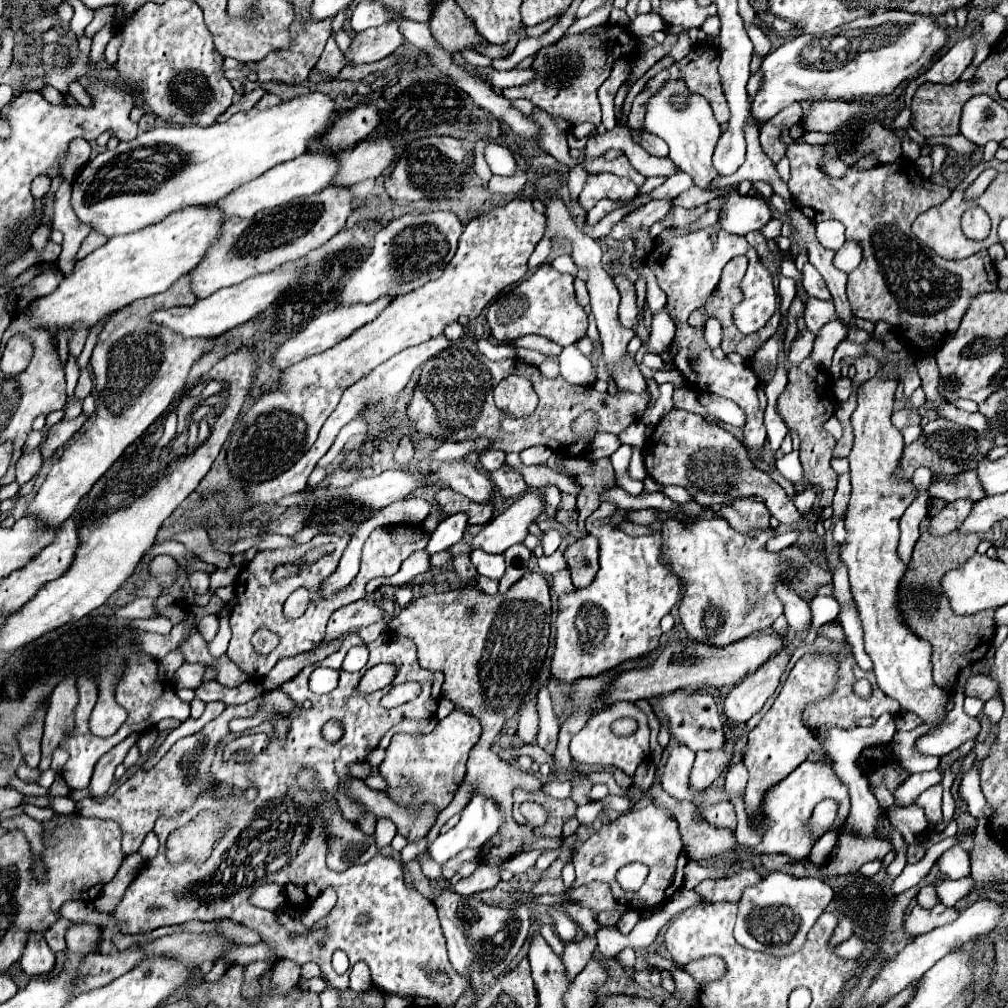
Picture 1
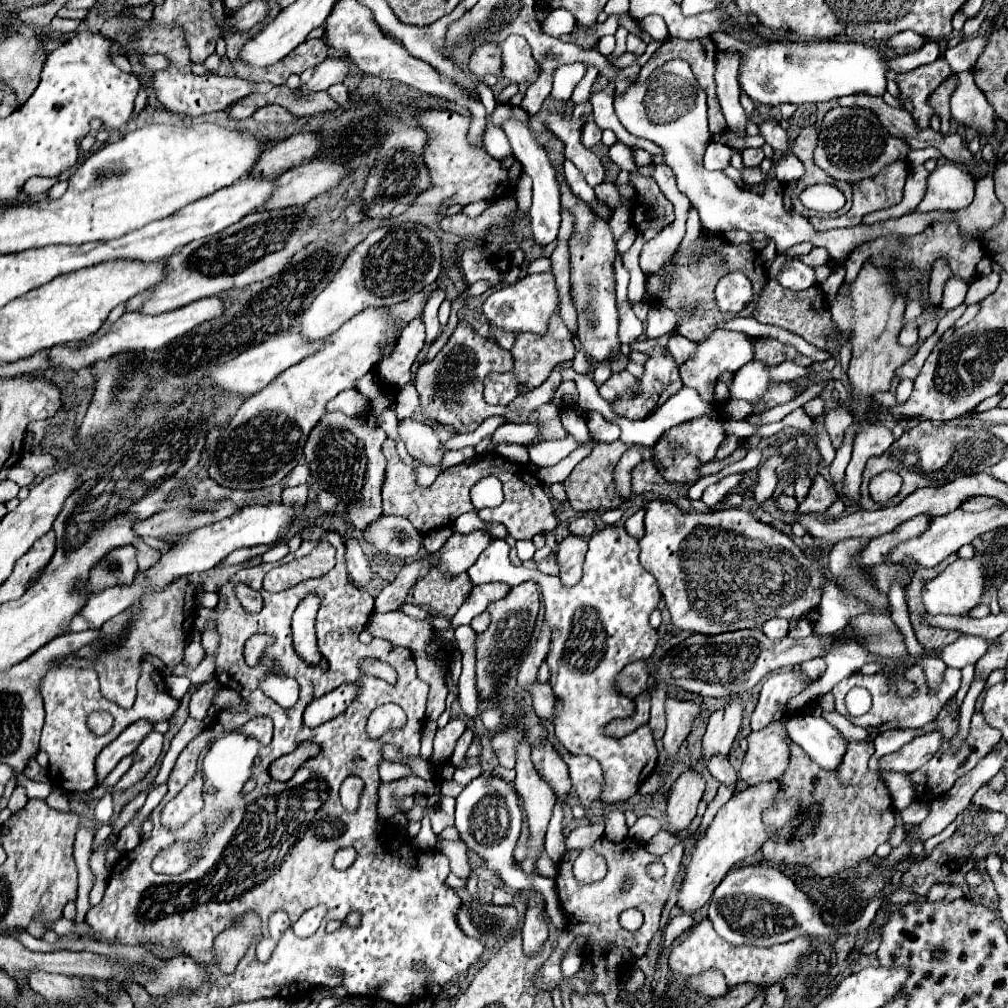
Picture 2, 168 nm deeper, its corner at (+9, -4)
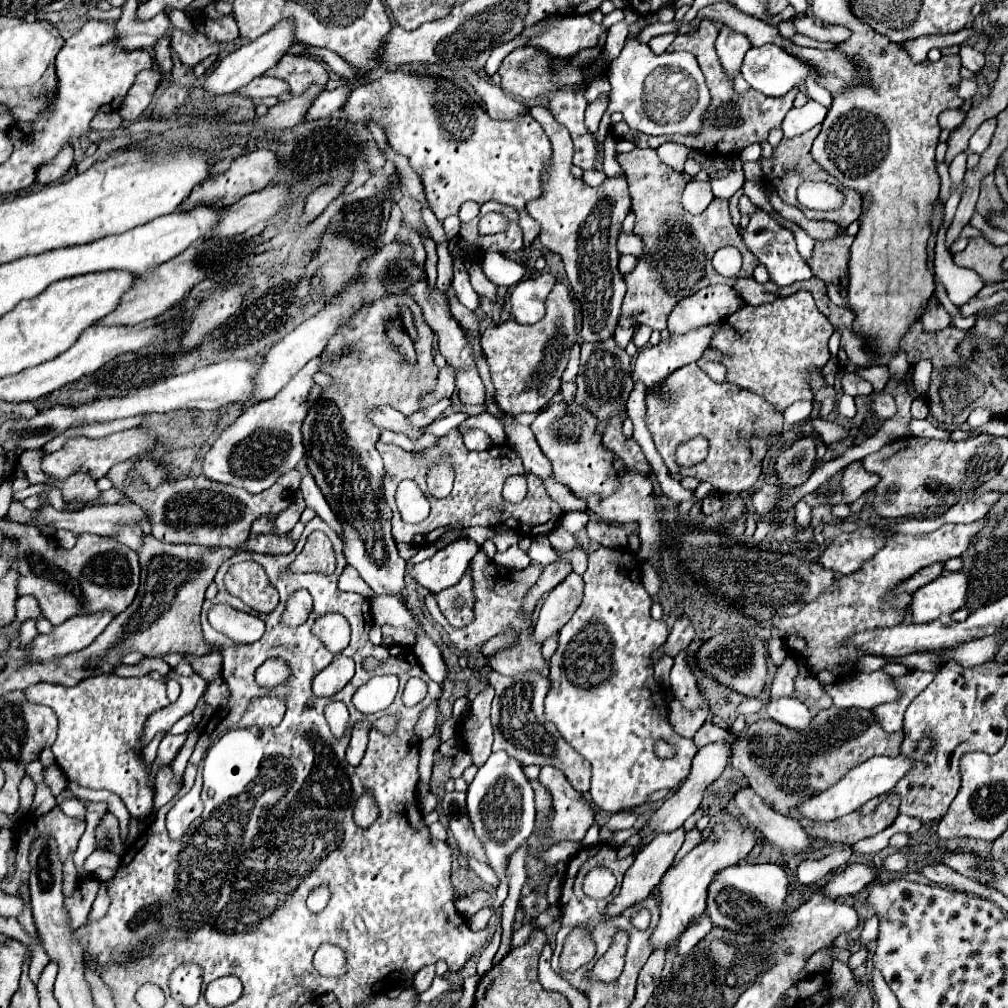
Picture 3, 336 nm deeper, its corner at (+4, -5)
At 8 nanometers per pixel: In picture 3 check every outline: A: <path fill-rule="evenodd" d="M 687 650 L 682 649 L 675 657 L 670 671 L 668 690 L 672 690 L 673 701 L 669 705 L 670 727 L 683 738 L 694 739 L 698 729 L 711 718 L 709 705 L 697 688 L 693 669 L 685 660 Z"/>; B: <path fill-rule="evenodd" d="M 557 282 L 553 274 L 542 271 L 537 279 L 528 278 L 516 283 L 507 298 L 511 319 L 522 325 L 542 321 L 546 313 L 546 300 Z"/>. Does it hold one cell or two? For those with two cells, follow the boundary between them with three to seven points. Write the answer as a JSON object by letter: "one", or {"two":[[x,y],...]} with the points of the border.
{"A":{"two":[[674,700],[677,700],[688,711],[706,704]]},"B":"one"}

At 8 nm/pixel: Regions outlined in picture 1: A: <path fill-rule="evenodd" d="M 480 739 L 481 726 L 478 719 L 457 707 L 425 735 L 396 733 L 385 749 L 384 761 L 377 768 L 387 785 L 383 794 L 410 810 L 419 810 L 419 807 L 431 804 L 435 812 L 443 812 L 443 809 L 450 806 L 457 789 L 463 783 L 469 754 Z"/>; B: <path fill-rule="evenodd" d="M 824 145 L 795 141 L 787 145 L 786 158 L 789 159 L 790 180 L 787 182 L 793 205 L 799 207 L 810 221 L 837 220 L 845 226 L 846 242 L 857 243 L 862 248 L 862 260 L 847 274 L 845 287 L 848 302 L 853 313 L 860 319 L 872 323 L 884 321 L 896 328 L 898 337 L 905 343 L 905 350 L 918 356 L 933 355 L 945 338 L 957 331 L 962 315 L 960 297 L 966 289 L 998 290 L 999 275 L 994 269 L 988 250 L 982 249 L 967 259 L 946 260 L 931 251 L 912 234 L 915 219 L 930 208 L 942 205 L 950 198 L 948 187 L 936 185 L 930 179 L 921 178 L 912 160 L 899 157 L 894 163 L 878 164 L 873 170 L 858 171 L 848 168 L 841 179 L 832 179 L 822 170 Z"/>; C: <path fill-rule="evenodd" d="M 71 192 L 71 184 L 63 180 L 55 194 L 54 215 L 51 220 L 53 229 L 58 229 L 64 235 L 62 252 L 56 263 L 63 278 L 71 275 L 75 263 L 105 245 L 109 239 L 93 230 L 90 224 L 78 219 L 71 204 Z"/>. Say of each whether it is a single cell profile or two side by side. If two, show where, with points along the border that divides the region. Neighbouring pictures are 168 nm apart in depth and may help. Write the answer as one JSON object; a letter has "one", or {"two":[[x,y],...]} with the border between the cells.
{"A":"one","B":"one","C":{"two":[[92,229],[79,244],[75,253],[77,261]]}}

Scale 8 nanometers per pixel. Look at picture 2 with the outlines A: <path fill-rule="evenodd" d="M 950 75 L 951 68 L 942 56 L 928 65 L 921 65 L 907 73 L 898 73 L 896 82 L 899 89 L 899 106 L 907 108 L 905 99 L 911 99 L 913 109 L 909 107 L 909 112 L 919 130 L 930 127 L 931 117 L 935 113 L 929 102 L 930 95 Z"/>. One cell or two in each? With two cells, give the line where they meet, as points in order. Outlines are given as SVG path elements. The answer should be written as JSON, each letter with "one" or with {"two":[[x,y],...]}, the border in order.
{"A":"one"}

